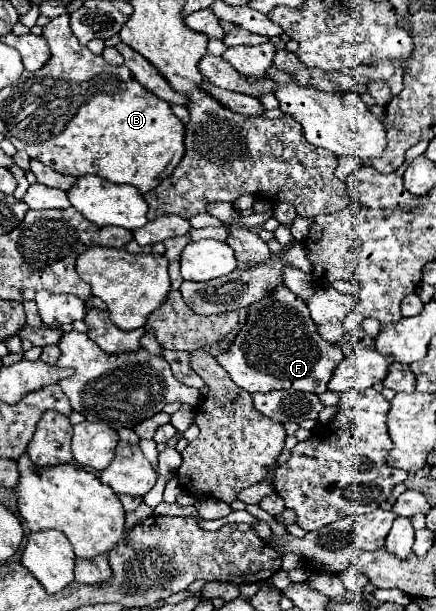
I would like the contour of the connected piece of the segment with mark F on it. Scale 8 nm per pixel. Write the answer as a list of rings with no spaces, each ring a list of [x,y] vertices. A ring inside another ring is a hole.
[[[277,285],[265,299],[249,307],[247,321],[231,347],[215,355],[215,359],[229,373],[233,383],[249,393],[295,389],[319,395],[327,391],[335,367],[343,361],[343,353],[317,335],[305,301],[285,285]]]

